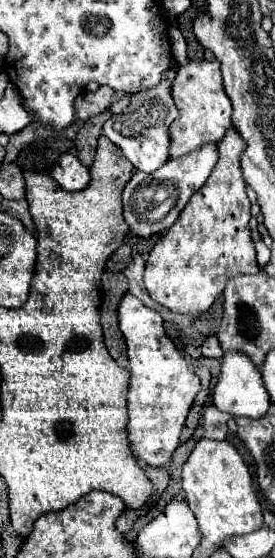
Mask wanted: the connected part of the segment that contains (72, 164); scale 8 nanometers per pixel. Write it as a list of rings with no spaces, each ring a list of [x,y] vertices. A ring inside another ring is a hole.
[[[64,153],[50,175],[66,191],[82,191],[90,183],[90,169],[84,167],[74,153]]]

